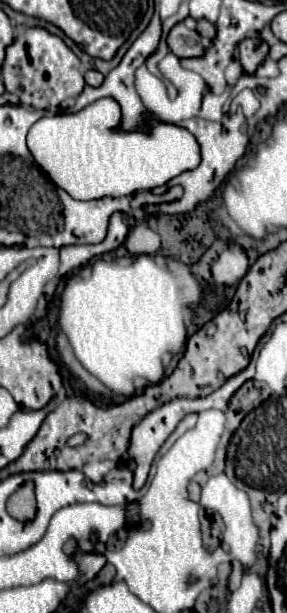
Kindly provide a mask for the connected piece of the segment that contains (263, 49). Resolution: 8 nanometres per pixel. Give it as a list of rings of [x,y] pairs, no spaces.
[[[244,39],[238,45],[238,53],[240,53],[240,63],[242,63],[244,71],[248,75],[254,75],[256,69],[260,67],[260,63],[268,55],[268,45],[262,39]]]

